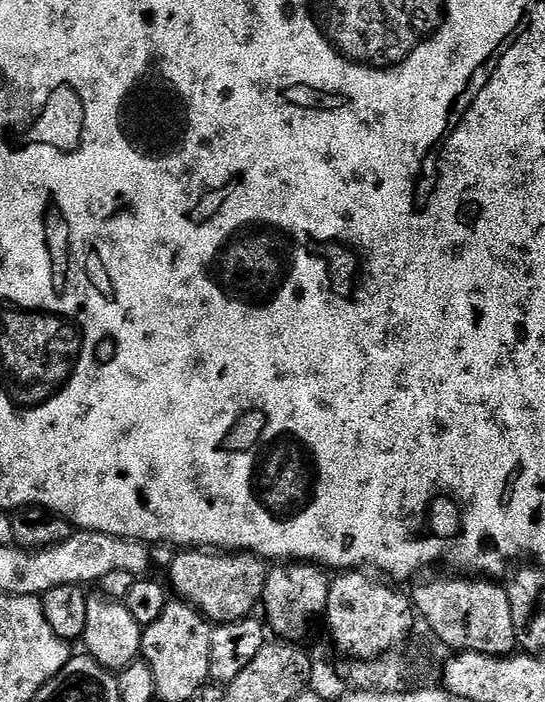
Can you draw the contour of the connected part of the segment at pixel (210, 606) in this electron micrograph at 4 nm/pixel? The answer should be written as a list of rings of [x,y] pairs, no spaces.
[[[185,548],[177,551],[172,565],[166,569],[167,583],[181,600],[193,604],[213,625],[247,620],[264,599],[269,565],[264,557],[233,554],[228,550]]]

